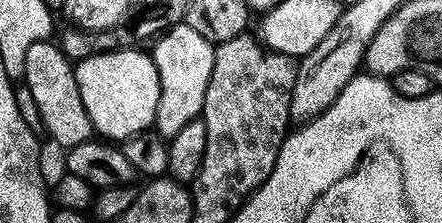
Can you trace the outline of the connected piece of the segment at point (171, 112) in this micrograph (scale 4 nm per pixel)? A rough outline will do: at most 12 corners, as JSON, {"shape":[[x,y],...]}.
{"shape":[[185,22],[150,51],[154,127],[170,137],[204,110],[213,44]]}

